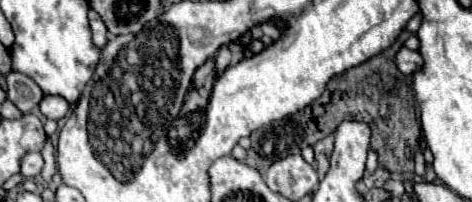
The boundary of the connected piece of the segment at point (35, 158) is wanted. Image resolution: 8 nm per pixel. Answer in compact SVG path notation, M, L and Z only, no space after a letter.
M32 152L32 154L26 154L26 156L24 156L24 162L22 162L22 170L20 170L20 172L22 172L24 178L34 178L34 176L40 174L42 166L44 166L42 154Z

